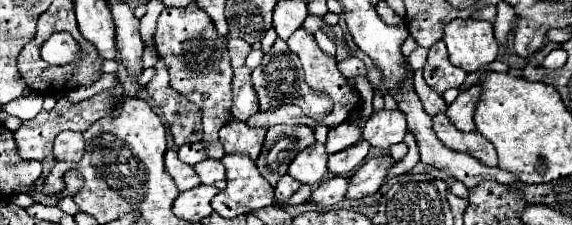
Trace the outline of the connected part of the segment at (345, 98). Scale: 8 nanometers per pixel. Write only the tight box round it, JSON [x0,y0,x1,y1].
[288,28,360,128]

